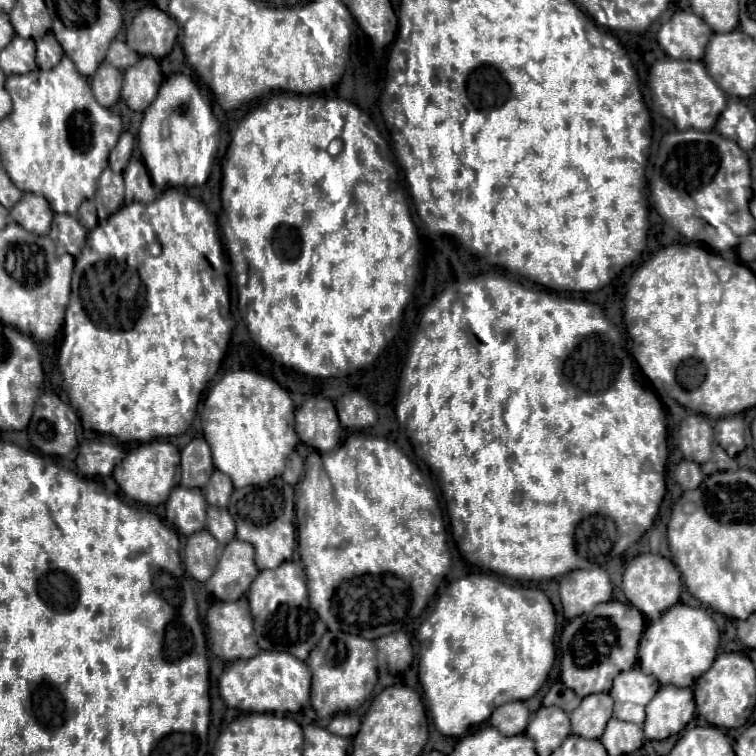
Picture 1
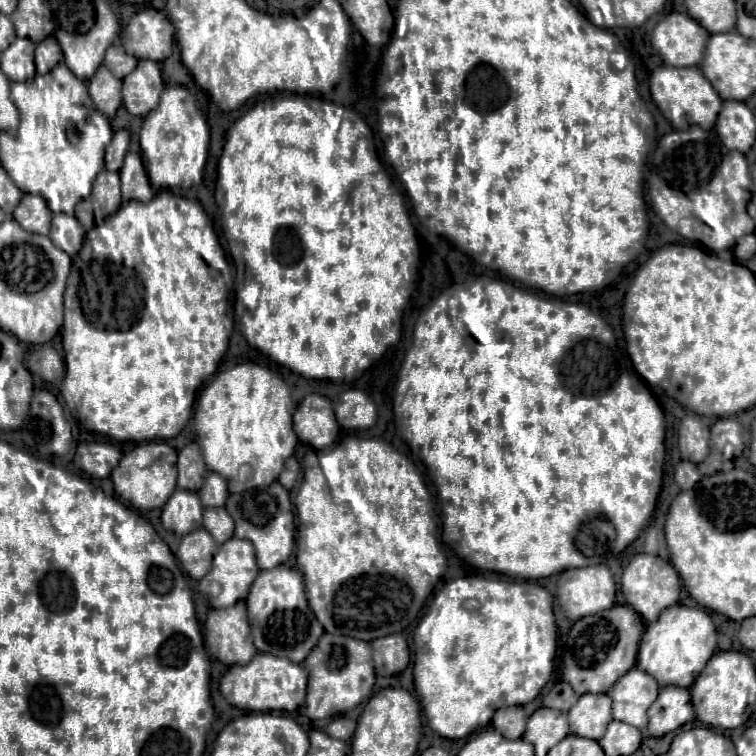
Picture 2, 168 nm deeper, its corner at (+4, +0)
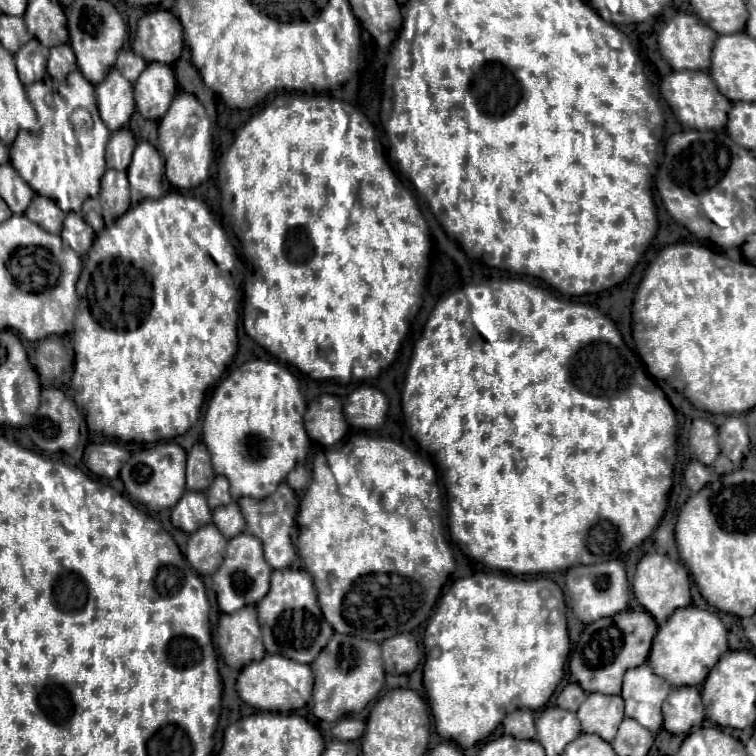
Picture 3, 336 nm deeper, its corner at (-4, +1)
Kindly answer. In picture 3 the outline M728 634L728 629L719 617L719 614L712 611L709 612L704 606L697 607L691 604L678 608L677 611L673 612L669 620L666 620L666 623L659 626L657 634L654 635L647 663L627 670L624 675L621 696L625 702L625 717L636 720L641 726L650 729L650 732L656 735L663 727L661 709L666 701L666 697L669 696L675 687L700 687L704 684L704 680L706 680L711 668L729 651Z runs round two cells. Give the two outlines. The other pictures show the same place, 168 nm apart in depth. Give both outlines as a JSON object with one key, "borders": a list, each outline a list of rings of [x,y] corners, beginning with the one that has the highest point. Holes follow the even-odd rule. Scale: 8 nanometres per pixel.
{"borders":[[[[691,604],[678,608],[666,623],[659,626],[657,634],[654,635],[647,664],[657,676],[662,676],[674,688],[700,687],[711,668],[729,651],[728,634],[719,614],[709,612],[704,606]]],[[[647,663],[627,670],[621,690],[625,717],[636,720],[656,735],[663,727],[662,705],[673,688]]]]}

